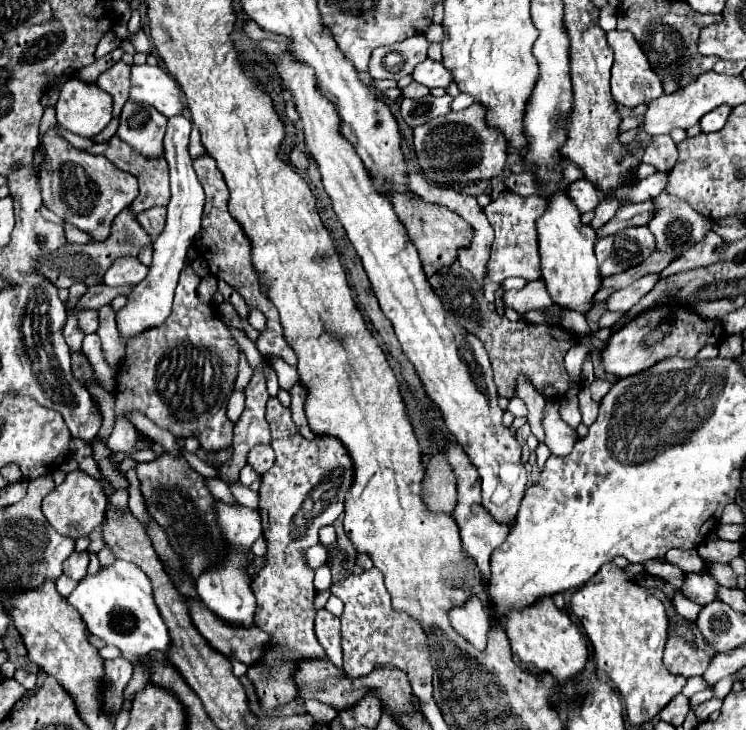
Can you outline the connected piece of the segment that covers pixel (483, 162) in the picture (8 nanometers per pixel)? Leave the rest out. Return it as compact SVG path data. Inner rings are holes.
M479 103L471 107L449 113L437 119L431 119L413 129L413 145L417 153L417 161L427 175L427 179L439 185L463 185L477 183L481 179L493 179L503 173L507 163L507 139L505 135L489 127L485 121L487 109Z

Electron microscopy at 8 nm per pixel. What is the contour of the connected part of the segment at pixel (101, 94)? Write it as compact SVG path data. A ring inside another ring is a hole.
M73 77L61 87L55 109L61 127L91 139L113 119L113 97L95 83L83 83Z

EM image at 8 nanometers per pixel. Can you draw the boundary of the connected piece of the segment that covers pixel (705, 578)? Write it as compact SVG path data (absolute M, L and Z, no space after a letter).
M705 571L701 575L697 573L687 573L685 575L685 585L683 585L683 595L689 597L691 601L699 605L707 605L717 599L717 581Z

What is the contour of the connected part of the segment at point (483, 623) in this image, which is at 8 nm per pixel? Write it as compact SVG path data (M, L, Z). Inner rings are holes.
M473 595L465 605L451 609L451 625L471 645L485 649L487 631L489 631L489 617L481 607L479 597Z

